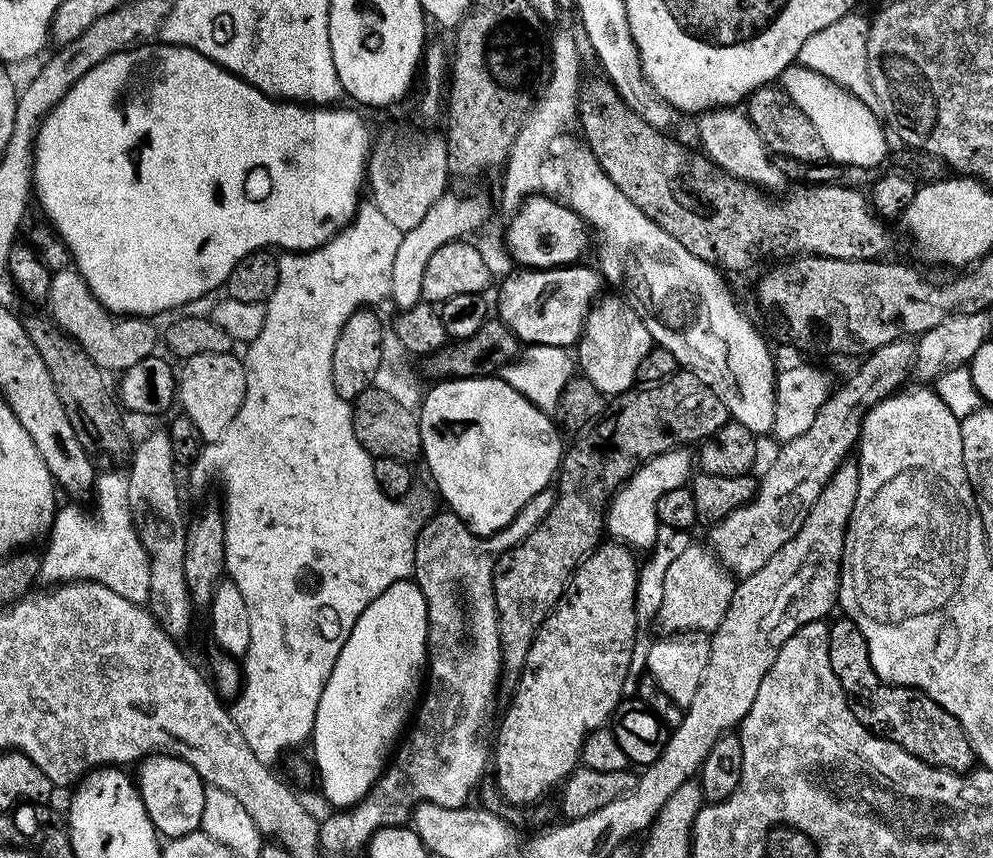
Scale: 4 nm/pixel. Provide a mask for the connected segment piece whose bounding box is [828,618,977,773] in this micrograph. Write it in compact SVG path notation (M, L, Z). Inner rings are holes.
M850 619L833 620L828 624L830 634L830 666L834 666L834 674L842 686L842 690L848 695L848 703L852 705L854 714L877 736L902 746L910 754L914 754L922 762L932 764L935 768L946 768L949 772L969 771L977 763L976 754L972 751L970 742L962 730L960 723L938 702L931 700L924 692L916 688L903 688L897 684L888 684L880 680L878 674L870 666L870 654L866 646L866 638L862 630Z

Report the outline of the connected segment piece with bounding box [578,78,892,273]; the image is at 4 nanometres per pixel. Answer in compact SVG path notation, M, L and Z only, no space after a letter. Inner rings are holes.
M607 79L587 81L586 87L582 92L582 99L578 105L578 122L584 126L584 136L588 139L591 155L600 161L600 167L604 169L604 173L610 178L610 182L614 186L618 186L618 190L622 190L622 194L634 206L638 206L638 210L642 210L650 217L652 223L658 225L662 230L666 230L666 234L670 234L674 238L678 238L678 242L682 242L682 246L686 246L686 250L690 250L690 254L694 254L698 258L702 258L708 264L715 264L717 268L728 272L744 272L747 268L752 268L760 260L760 251L765 248L766 251L772 252L796 252L795 254L807 254L810 256L829 256L830 258L842 258L843 260L878 260L885 255L884 251L892 244L892 236L888 233L888 228L883 219L877 216L872 210L869 197L865 195L861 189L850 188L842 184L821 184L819 186L809 187L806 192L792 192L785 200L771 200L771 195L765 194L754 184L746 184L743 180L734 178L726 172L719 170L713 171L713 176L708 176L708 168L710 166L707 159L692 160L692 156L679 144L676 140L671 140L668 134L661 129L654 127L650 122L646 122L636 112L632 112L628 108L624 99L616 92L616 87L608 83Z

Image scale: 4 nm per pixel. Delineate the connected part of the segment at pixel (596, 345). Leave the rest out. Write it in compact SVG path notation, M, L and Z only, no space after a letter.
M606 296L589 312L588 320L584 323L584 333L575 345L574 356L582 375L594 382L605 398L615 398L637 383L638 366L654 343L644 321L627 299Z

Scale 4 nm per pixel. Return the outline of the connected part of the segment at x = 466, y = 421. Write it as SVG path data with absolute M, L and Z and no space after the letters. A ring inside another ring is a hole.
M499 376L491 377L461 377L448 378L439 381L429 393L426 392L420 404L418 419L420 422L420 433L422 434L423 450L421 452L424 463L444 498L445 504L461 521L467 524L468 528L478 536L485 538L505 528L520 512L522 506L541 492L542 489L549 487L555 476L559 473L559 467L563 461L564 445L558 434L559 427L550 420L551 415L539 409L534 403L525 398L519 390L514 389L510 383Z

